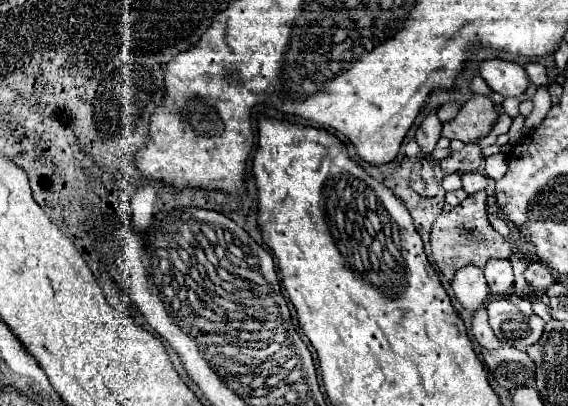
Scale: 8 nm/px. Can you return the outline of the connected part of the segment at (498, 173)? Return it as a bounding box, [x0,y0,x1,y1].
[485,153,507,179]

